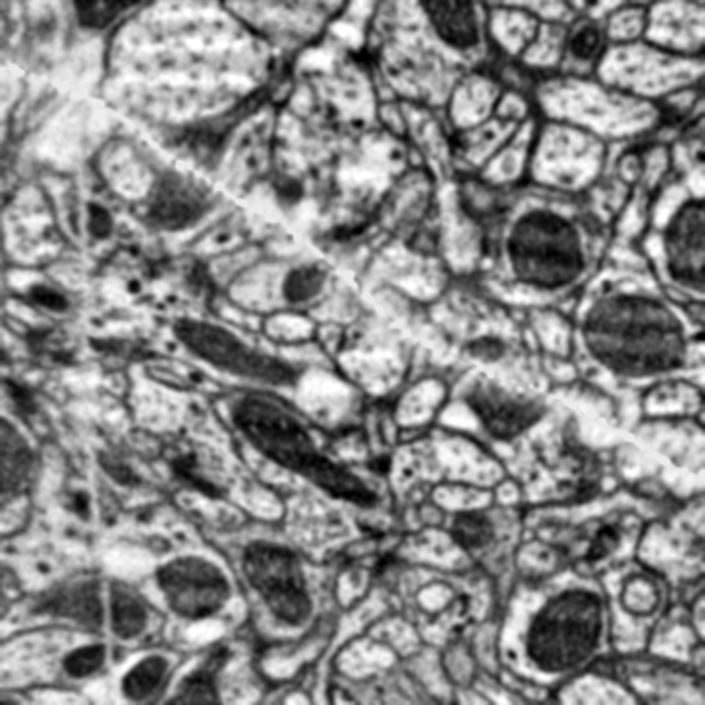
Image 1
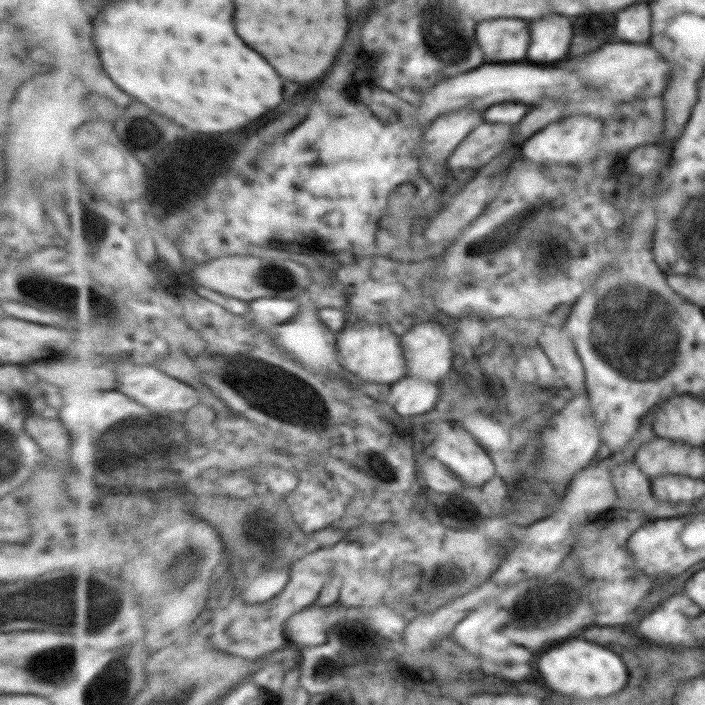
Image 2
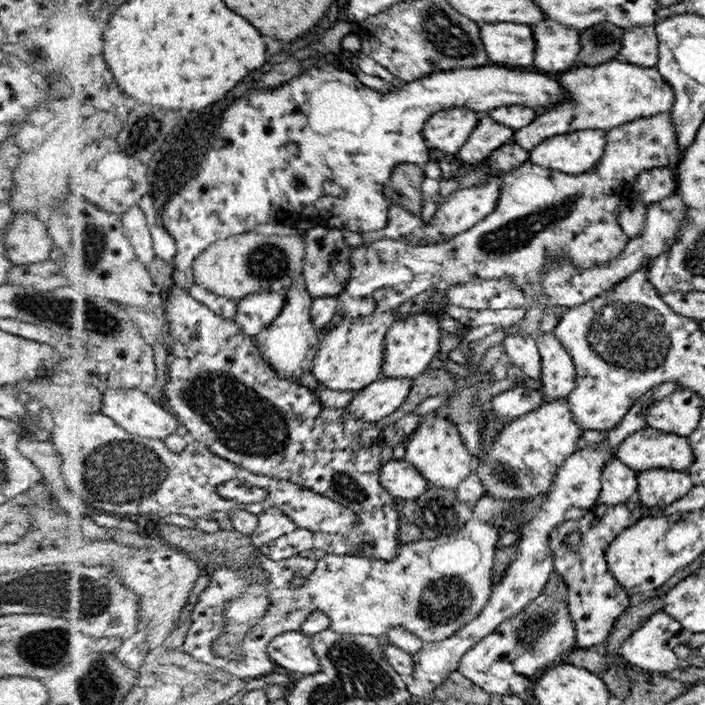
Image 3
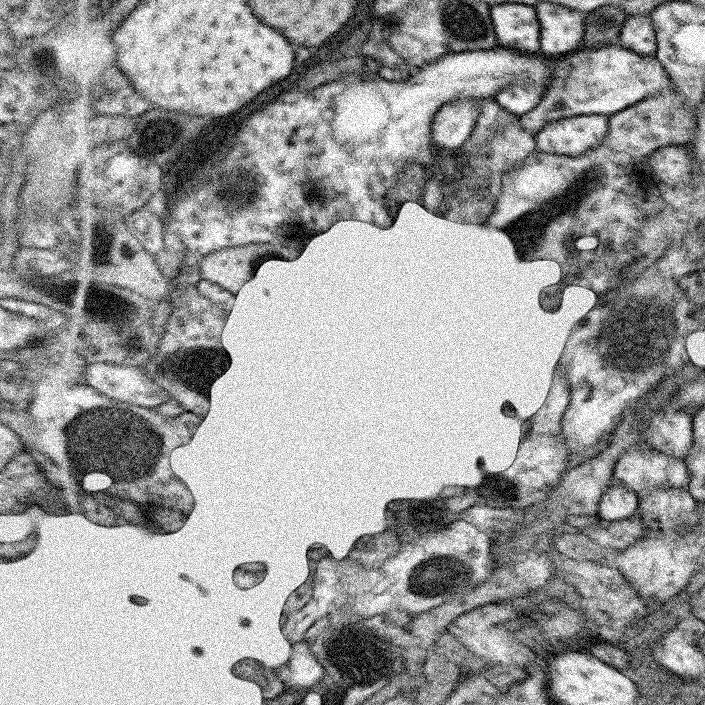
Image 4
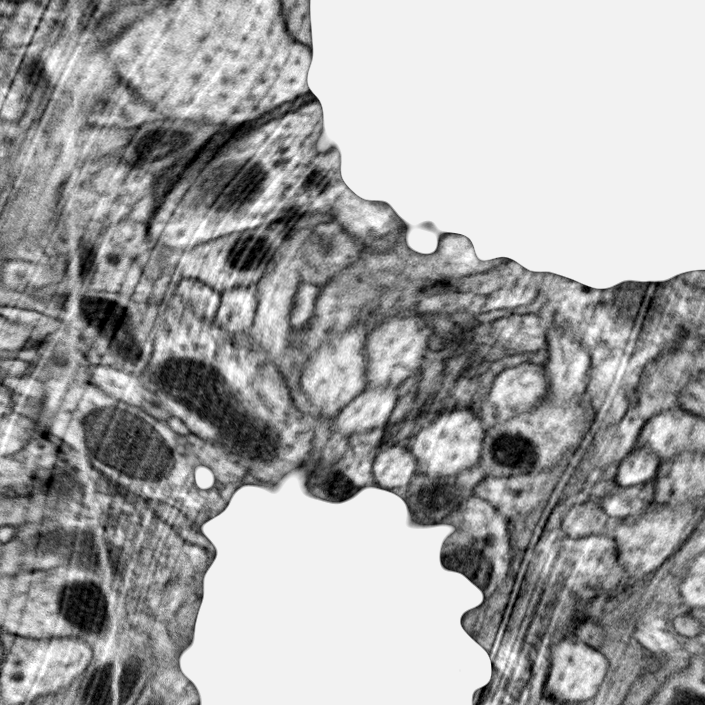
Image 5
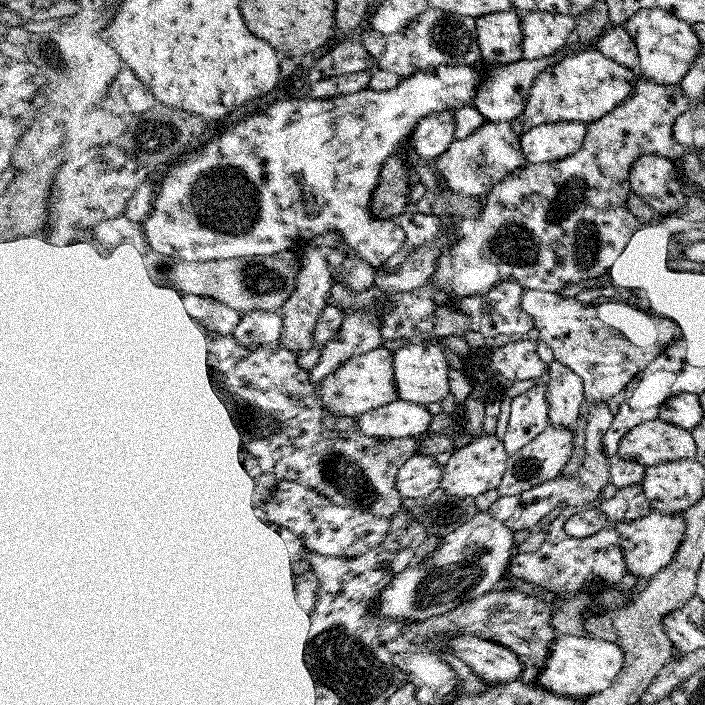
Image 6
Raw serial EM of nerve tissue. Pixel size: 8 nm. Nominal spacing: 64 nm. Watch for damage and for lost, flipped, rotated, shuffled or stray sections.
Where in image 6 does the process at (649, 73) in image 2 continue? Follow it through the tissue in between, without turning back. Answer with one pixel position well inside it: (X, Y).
(586, 88)

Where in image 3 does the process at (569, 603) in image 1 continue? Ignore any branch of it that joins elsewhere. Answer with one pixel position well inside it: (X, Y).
(507, 661)

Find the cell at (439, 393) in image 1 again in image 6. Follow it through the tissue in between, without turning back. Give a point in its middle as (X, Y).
(399, 419)

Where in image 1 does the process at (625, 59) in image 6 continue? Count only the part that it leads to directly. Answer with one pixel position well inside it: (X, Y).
(630, 22)

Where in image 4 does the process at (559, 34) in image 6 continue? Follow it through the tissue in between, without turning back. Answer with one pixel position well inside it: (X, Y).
(562, 28)

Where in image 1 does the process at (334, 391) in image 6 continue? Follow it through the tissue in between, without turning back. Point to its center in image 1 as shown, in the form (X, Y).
(376, 358)

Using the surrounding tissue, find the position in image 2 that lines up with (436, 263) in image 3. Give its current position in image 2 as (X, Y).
(427, 276)

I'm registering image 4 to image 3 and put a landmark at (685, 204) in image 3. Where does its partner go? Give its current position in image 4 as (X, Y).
(697, 181)

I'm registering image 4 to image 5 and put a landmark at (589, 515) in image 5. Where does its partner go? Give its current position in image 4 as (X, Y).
(581, 544)

